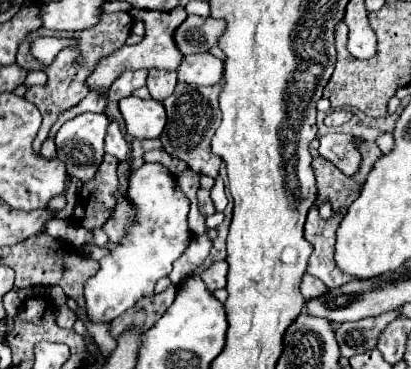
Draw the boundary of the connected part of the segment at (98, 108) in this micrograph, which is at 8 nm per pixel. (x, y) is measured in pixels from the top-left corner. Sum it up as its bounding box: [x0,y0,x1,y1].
[49,91,107,139]

